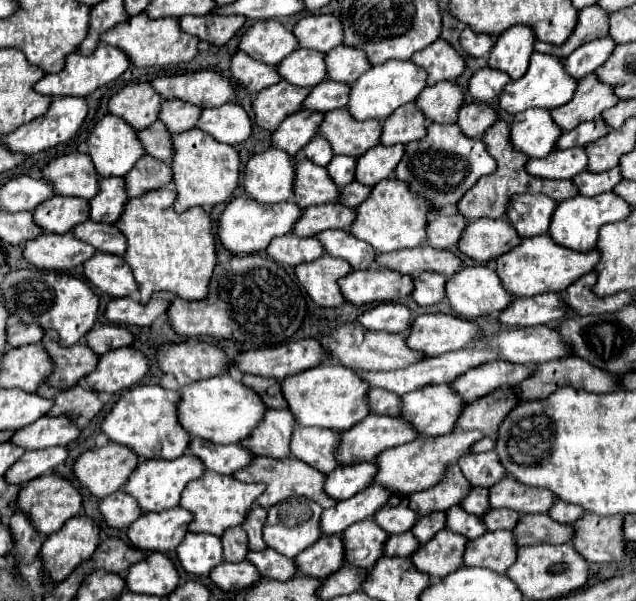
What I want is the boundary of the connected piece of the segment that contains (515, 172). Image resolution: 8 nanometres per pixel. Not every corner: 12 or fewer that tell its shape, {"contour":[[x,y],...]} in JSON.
{"contour":[[510,125],[484,135],[498,169],[458,203],[468,221],[506,217],[512,195],[544,193],[558,203],[578,195],[570,179],[526,173]]}

